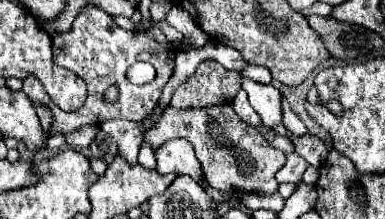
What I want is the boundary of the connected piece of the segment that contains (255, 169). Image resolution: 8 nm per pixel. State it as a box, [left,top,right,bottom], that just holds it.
[144,104,286,194]

